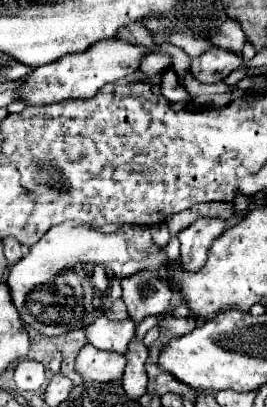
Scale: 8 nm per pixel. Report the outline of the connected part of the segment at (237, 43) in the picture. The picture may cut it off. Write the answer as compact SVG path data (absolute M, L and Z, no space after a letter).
M226 19L220 33L216 33L212 37L212 43L216 47L222 47L222 49L228 49L232 53L242 53L242 47L246 43L246 37L244 37L244 31L240 29L240 25L232 19Z

